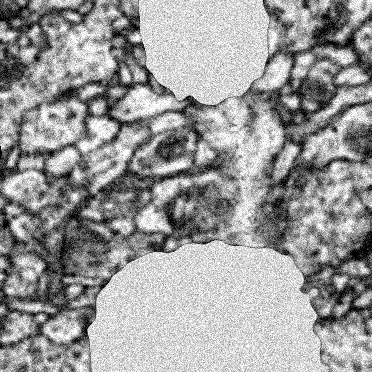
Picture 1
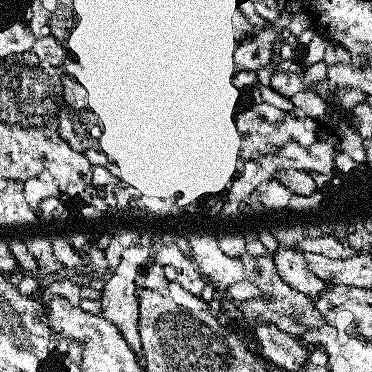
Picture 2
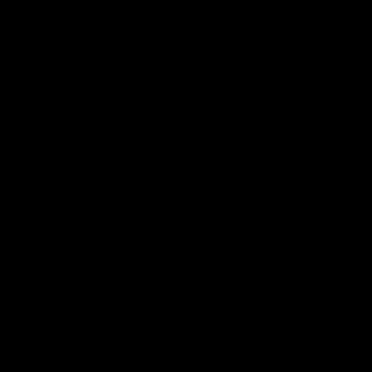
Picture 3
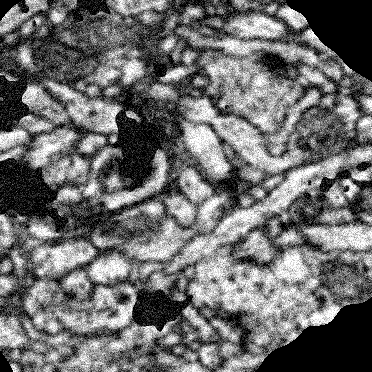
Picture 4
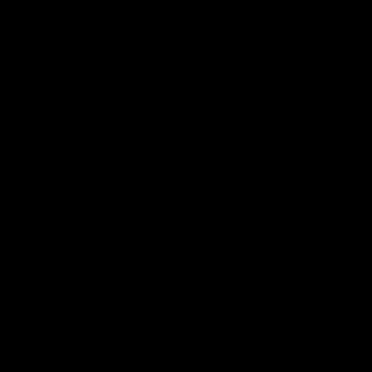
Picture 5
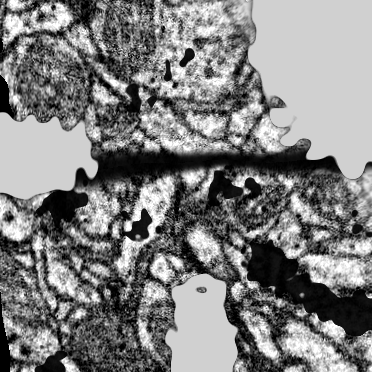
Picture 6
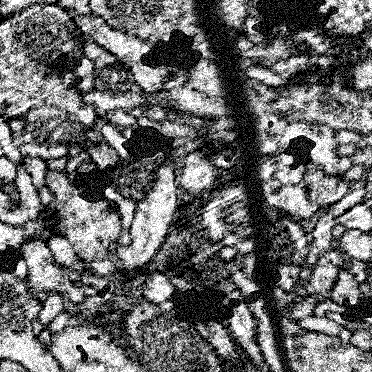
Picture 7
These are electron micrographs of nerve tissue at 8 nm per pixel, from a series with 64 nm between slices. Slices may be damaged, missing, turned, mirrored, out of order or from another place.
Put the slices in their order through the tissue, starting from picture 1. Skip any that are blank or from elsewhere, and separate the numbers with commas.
1, 4, 7, 6, 2

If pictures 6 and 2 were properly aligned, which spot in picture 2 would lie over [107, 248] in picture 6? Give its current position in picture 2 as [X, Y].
[106, 273]

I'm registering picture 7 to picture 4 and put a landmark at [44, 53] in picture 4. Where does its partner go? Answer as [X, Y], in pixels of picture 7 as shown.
[227, 361]

